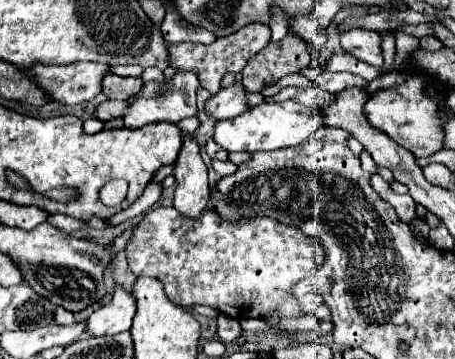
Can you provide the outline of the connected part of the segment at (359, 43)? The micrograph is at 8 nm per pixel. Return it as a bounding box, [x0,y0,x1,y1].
[341,28,383,68]

